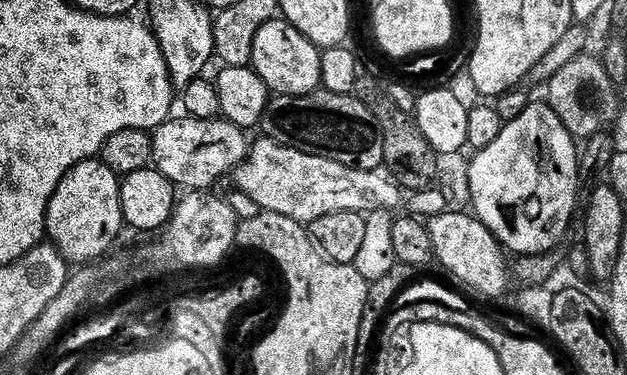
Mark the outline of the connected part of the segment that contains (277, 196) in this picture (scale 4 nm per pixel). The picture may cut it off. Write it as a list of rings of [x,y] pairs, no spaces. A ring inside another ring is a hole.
[[[261,136],[260,141],[251,142],[248,155],[241,165],[234,170],[236,185],[244,197],[249,197],[256,204],[257,210],[274,215],[286,215],[286,219],[294,219],[301,223],[311,223],[323,216],[338,212],[354,212],[367,215],[380,209],[396,211],[400,205],[401,186],[395,177],[383,168],[362,171],[351,169],[342,163],[334,163],[334,159],[322,159],[318,155],[306,155],[306,151],[298,151],[294,147],[280,145],[271,137]]]

